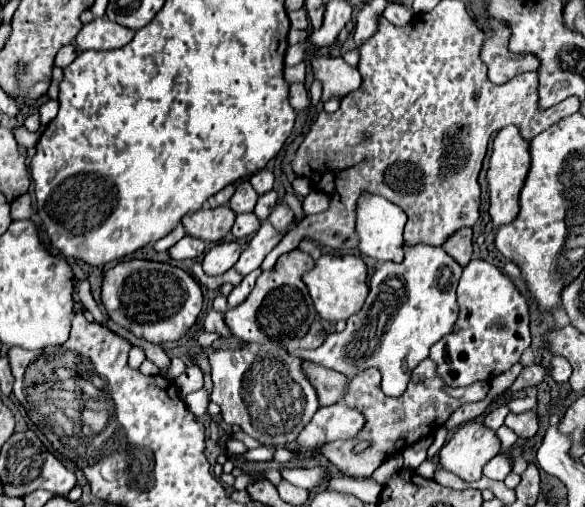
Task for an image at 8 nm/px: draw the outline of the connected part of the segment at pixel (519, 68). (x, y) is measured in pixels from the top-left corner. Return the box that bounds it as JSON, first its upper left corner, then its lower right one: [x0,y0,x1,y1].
[480,16,540,84]

